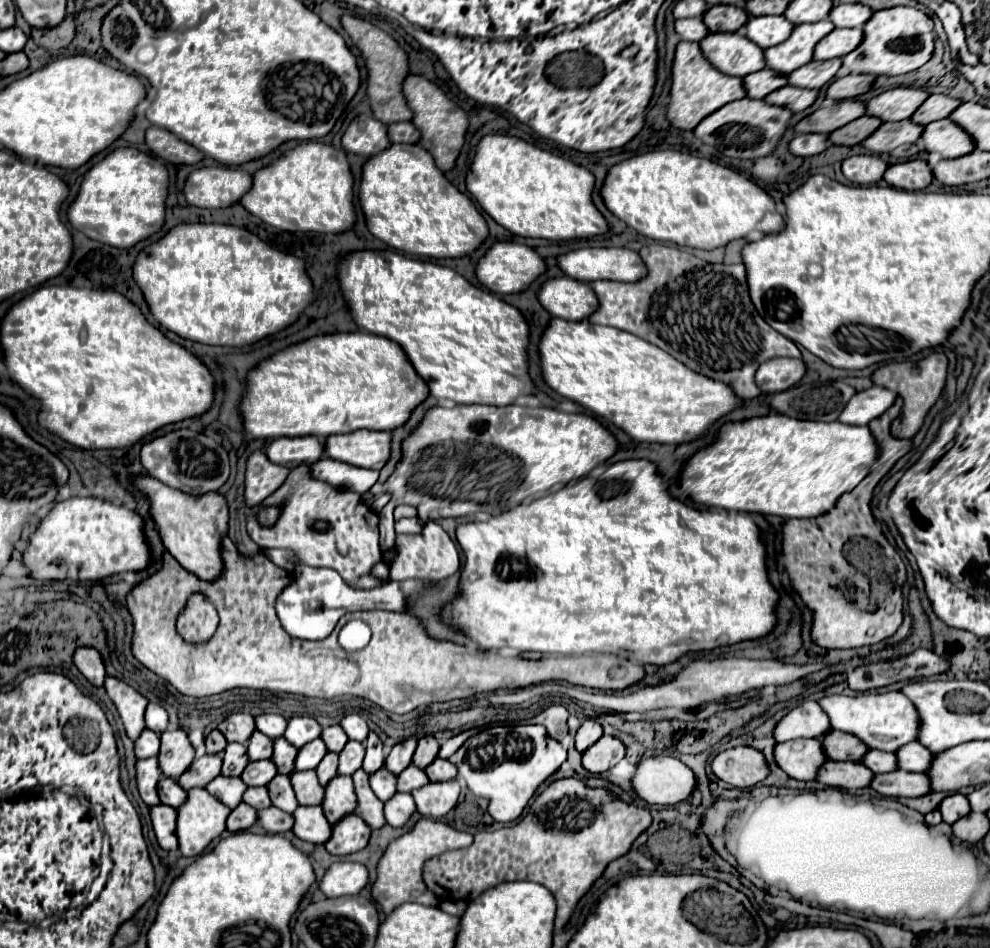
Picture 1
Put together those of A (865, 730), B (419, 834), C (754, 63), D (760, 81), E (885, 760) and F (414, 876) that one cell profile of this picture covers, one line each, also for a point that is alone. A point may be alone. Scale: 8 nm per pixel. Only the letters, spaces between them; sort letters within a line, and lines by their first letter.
A
B F
C
D
E

